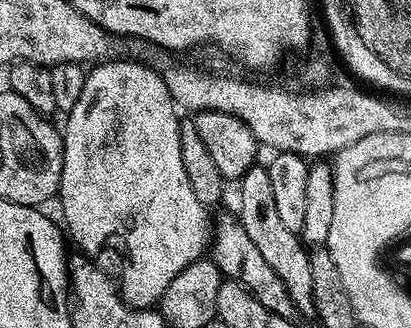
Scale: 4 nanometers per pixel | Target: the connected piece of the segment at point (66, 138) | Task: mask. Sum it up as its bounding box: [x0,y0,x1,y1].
[56,60,211,310]

